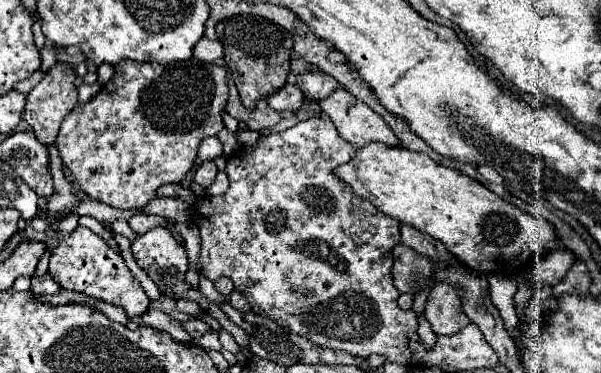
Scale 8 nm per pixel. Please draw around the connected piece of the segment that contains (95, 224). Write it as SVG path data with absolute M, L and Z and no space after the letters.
M88 215L81 216L78 223L79 225L85 226L101 236L109 244L109 246L111 246L111 248L120 252L118 244L113 239L112 234L107 231L94 217Z

